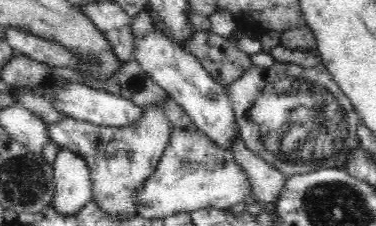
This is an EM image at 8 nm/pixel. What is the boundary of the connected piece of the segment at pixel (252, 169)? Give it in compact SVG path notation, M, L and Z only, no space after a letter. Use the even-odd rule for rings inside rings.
M239 135L231 143L229 150L233 152L233 158L239 164L239 168L243 168L243 172L247 172L254 198L267 205L277 202L281 198L285 184L288 183L286 175L254 154Z

